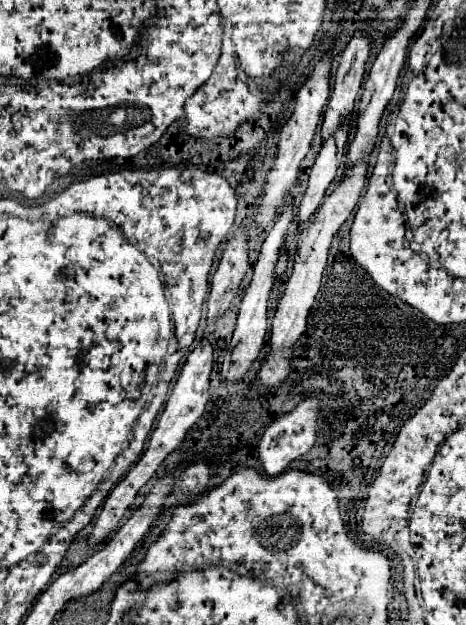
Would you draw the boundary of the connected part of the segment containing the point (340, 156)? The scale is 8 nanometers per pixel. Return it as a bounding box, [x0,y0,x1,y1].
[296,121,348,225]

